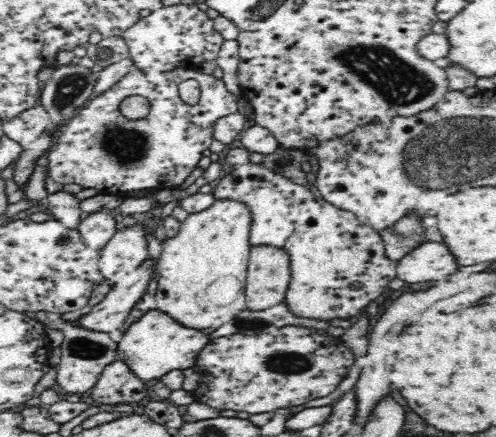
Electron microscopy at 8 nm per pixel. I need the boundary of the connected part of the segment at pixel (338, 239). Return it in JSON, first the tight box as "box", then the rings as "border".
{"box":[283,199,397,320],"border":[[[324,199],[316,204],[308,222],[297,225],[283,248],[289,254],[291,268],[285,301],[295,316],[318,320],[358,317],[384,292],[388,282],[397,277],[397,262],[384,255],[384,243],[378,231],[364,224],[353,212],[342,210]]]}

